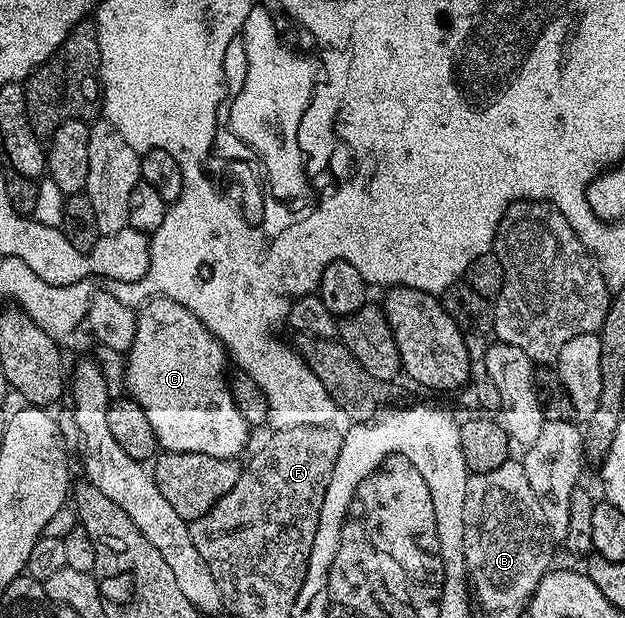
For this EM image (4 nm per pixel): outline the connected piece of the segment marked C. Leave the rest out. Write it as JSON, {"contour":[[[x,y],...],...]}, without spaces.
{"contour":[[[156,296],[145,306],[136,312],[136,329],[134,330],[134,342],[128,347],[126,359],[124,361],[124,387],[127,395],[134,402],[138,402],[138,406],[142,406],[142,411],[146,413],[146,418],[150,422],[151,428],[156,435],[157,445],[165,452],[185,452],[186,454],[210,454],[210,458],[226,458],[227,460],[237,459],[241,454],[240,451],[248,444],[248,435],[250,429],[246,421],[242,418],[242,414],[238,414],[238,406],[232,397],[232,389],[230,387],[229,377],[224,376],[224,360],[226,364],[226,353],[224,345],[216,339],[216,335],[208,329],[198,318],[194,318],[194,314],[190,314],[190,310],[186,310],[186,306],[182,306],[178,302],[174,302],[165,296]]]}

